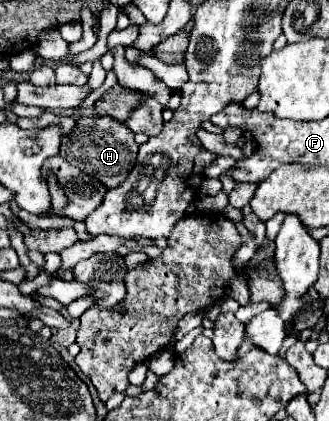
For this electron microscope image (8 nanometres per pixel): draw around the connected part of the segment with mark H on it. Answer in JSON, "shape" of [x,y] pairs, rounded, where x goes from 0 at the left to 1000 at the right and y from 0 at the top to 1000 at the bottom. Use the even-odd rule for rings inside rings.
{"shape":[[[255,271],[231,280],[225,309],[188,328],[182,366],[213,390],[249,399],[249,409],[298,423],[322,447],[353,447],[365,432],[383,428],[395,404],[407,399],[419,342],[407,337],[407,314],[395,314],[383,295],[347,285],[340,276]]]}

